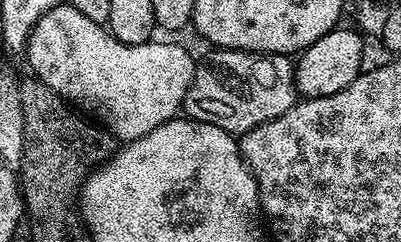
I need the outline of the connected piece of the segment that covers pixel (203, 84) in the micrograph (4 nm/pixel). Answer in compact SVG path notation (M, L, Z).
M253 50L211 51L205 62L201 61L194 72L194 80L184 97L183 113L194 122L209 122L229 134L242 135L258 124L266 124L295 106L298 101L296 93L296 67L287 54L256 54Z

